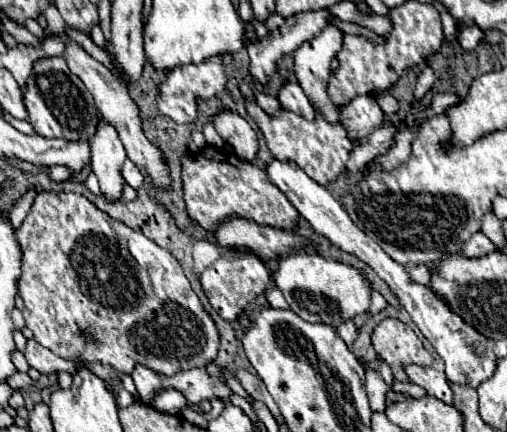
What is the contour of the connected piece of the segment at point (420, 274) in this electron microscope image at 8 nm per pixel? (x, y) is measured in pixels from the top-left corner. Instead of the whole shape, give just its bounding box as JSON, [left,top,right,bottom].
[406,264,431,284]

